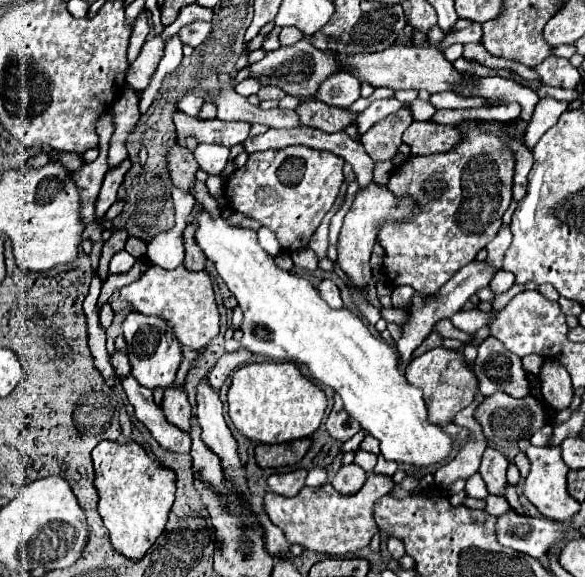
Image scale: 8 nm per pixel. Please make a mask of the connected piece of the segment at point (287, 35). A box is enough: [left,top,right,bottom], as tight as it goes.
[279,27,303,46]

